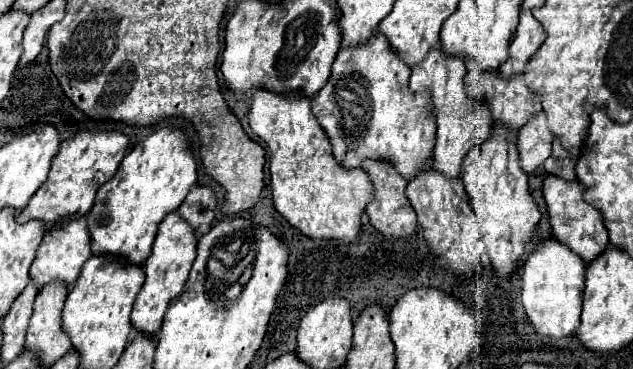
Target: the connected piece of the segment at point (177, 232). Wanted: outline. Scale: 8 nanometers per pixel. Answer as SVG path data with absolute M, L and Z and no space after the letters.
M171 212L159 224L153 252L151 252L149 260L145 262L145 284L143 284L141 292L137 294L137 300L133 304L131 326L137 332L143 332L145 336L155 336L159 332L161 322L163 322L163 314L165 314L171 298L175 298L183 290L183 286L189 278L191 264L197 256L195 250L197 250L197 240L195 240L193 228L189 228L189 224L185 224L185 220L181 220L181 216L177 216L177 212Z

